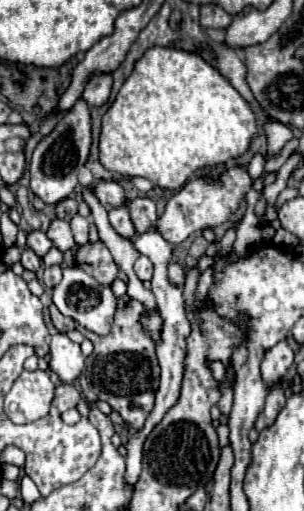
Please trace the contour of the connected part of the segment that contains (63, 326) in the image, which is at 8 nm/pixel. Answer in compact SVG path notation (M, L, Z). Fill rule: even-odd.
M54 304L50 306L50 318L52 318L52 324L54 324L54 328L56 328L58 332L67 333L74 329L74 320L62 316Z

